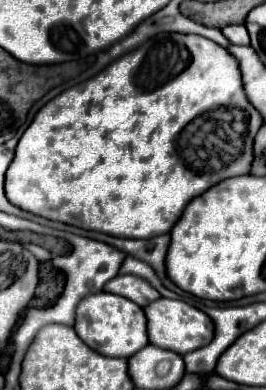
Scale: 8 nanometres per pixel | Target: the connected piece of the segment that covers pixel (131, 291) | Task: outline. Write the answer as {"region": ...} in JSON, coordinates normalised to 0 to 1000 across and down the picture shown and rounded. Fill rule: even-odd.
{"region":[[[440,705],[395,731],[395,746],[500,767],[523,787],[553,787],[568,772],[590,772],[605,762],[598,746],[568,736],[568,726],[545,726],[545,715],[500,705]]]}

